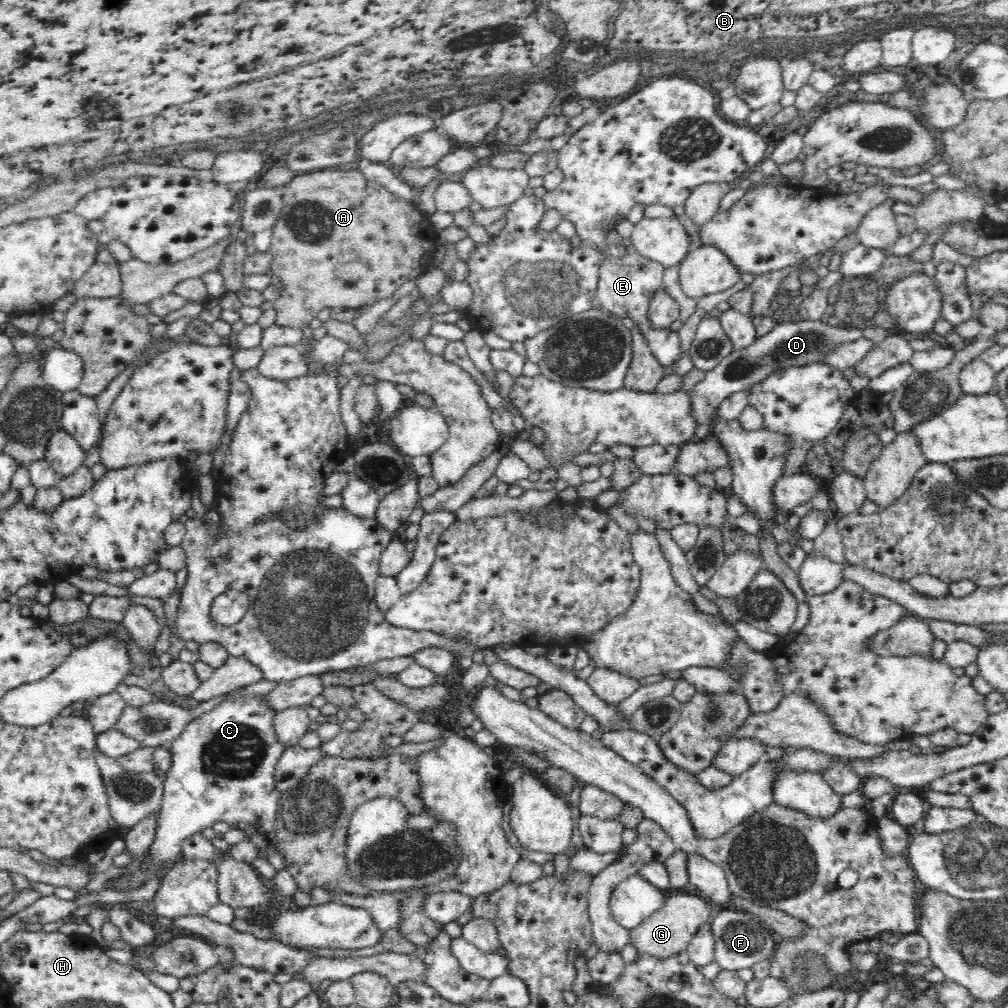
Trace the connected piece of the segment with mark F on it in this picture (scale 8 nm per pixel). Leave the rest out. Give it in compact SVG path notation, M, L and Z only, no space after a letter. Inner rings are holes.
M720 908L711 919L711 931L714 935L715 961L724 970L740 970L751 968L757 962L770 959L778 939L774 933L765 926L753 914L736 909Z

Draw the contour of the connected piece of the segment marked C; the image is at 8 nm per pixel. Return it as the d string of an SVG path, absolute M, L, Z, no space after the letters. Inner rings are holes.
M238 695L218 703L216 708L204 712L184 728L181 736L167 746L173 764L163 779L164 798L150 855L138 870L114 878L117 883L108 889L129 891L141 887L147 880L160 879L158 868L153 865L182 856L184 839L211 827L214 822L228 822L231 827L243 830L260 851L260 859L266 858L268 848L277 842L274 822L278 800L283 794L276 789L274 772L286 750L274 731L275 715L264 696Z

